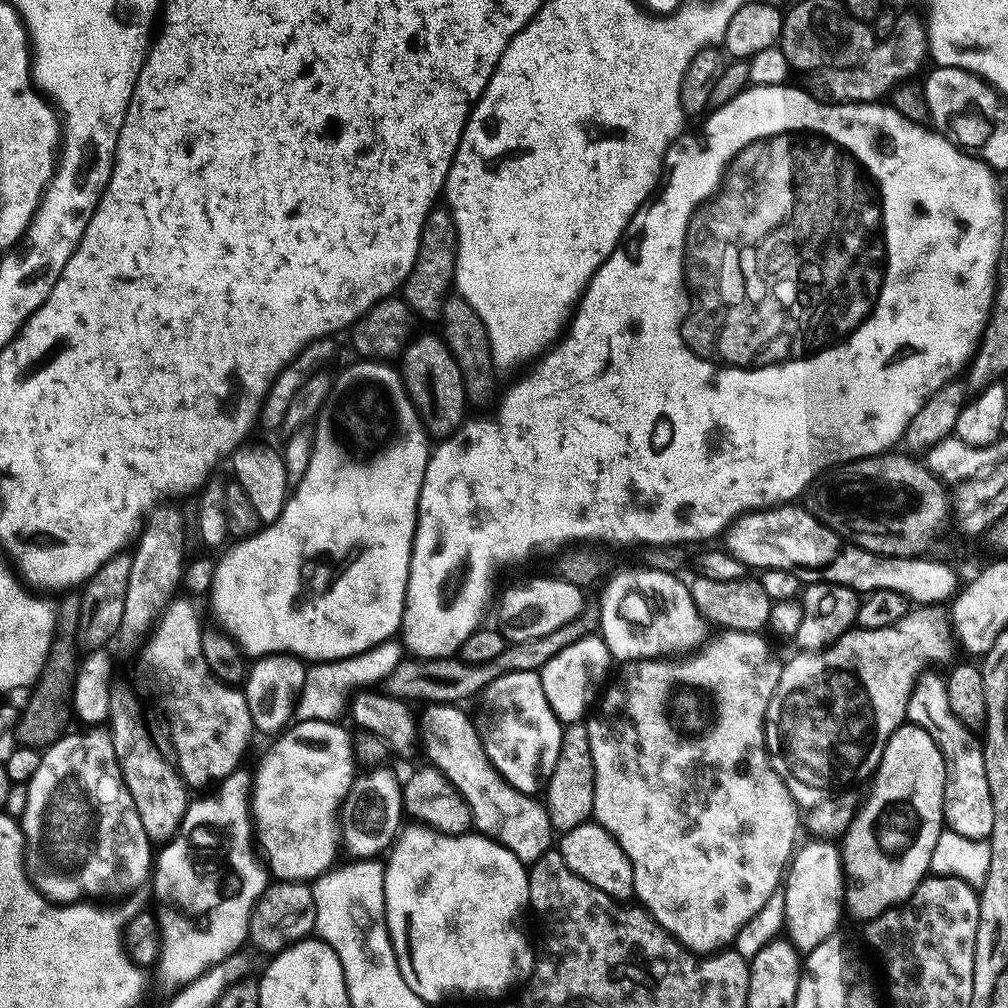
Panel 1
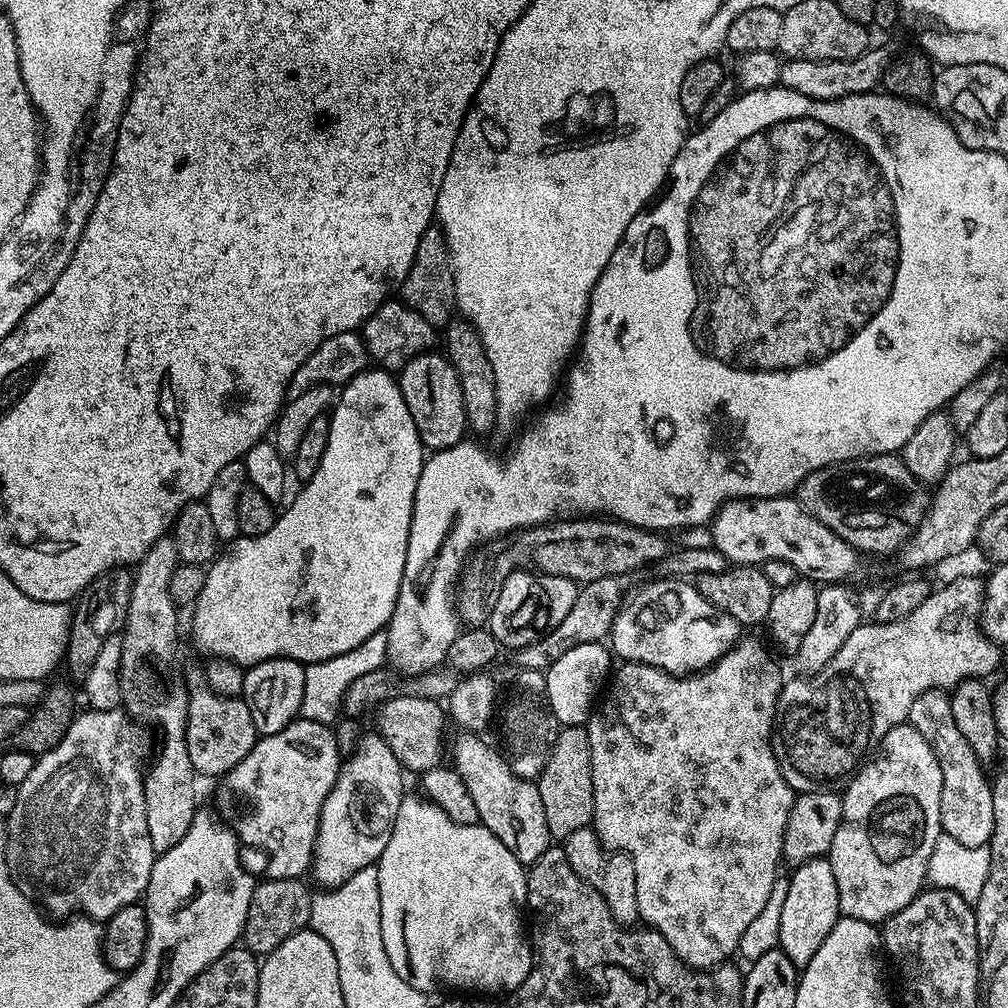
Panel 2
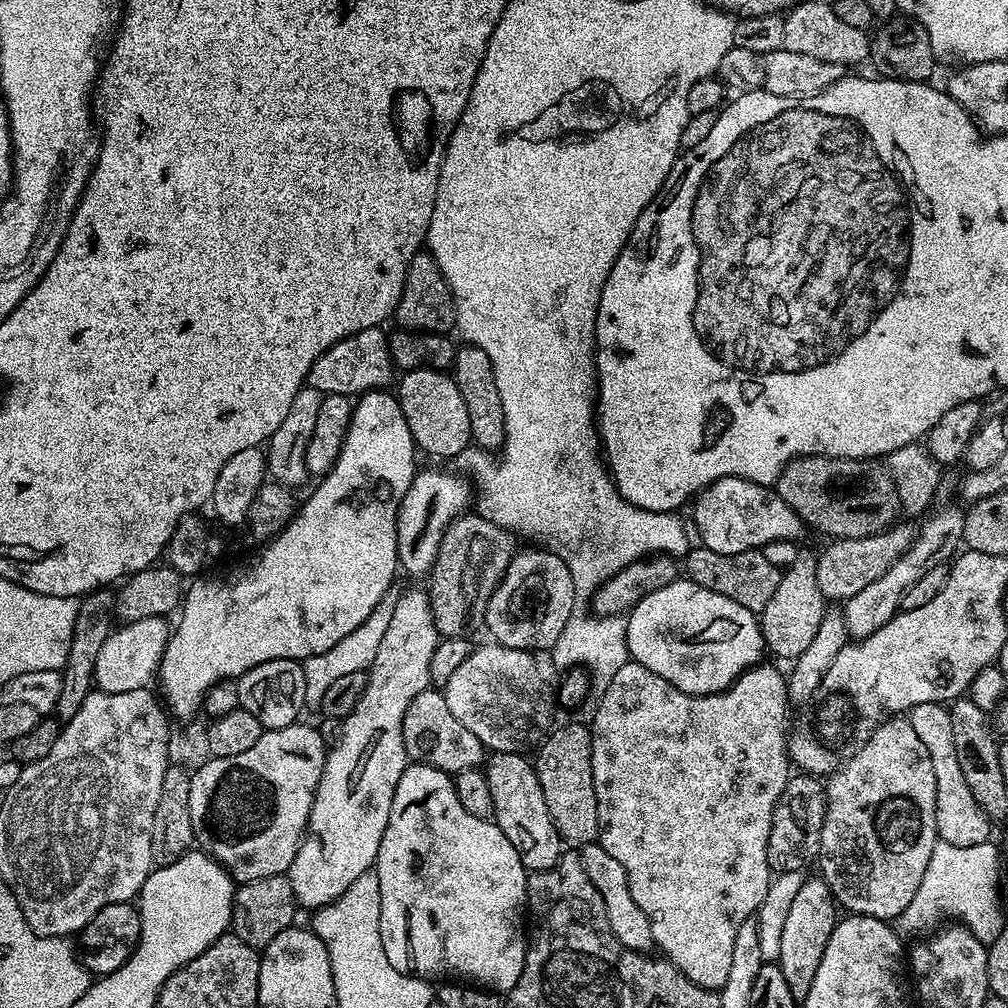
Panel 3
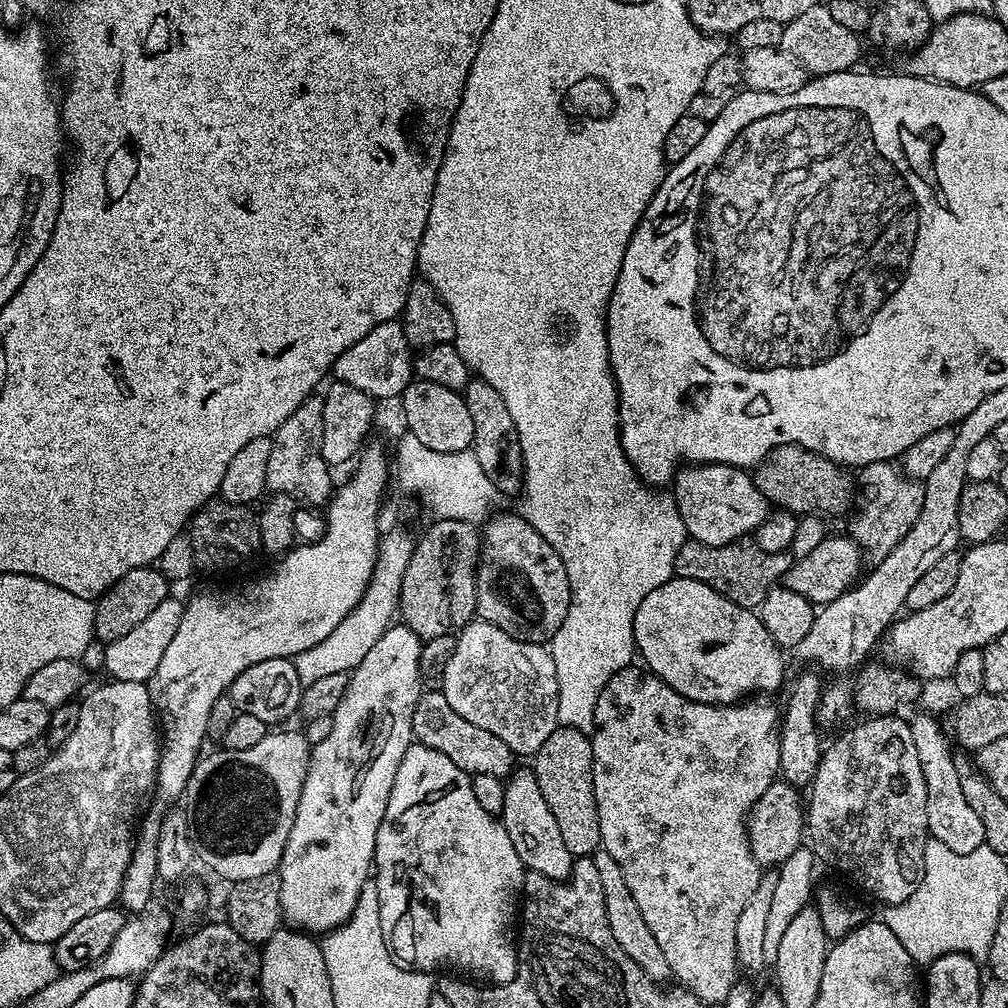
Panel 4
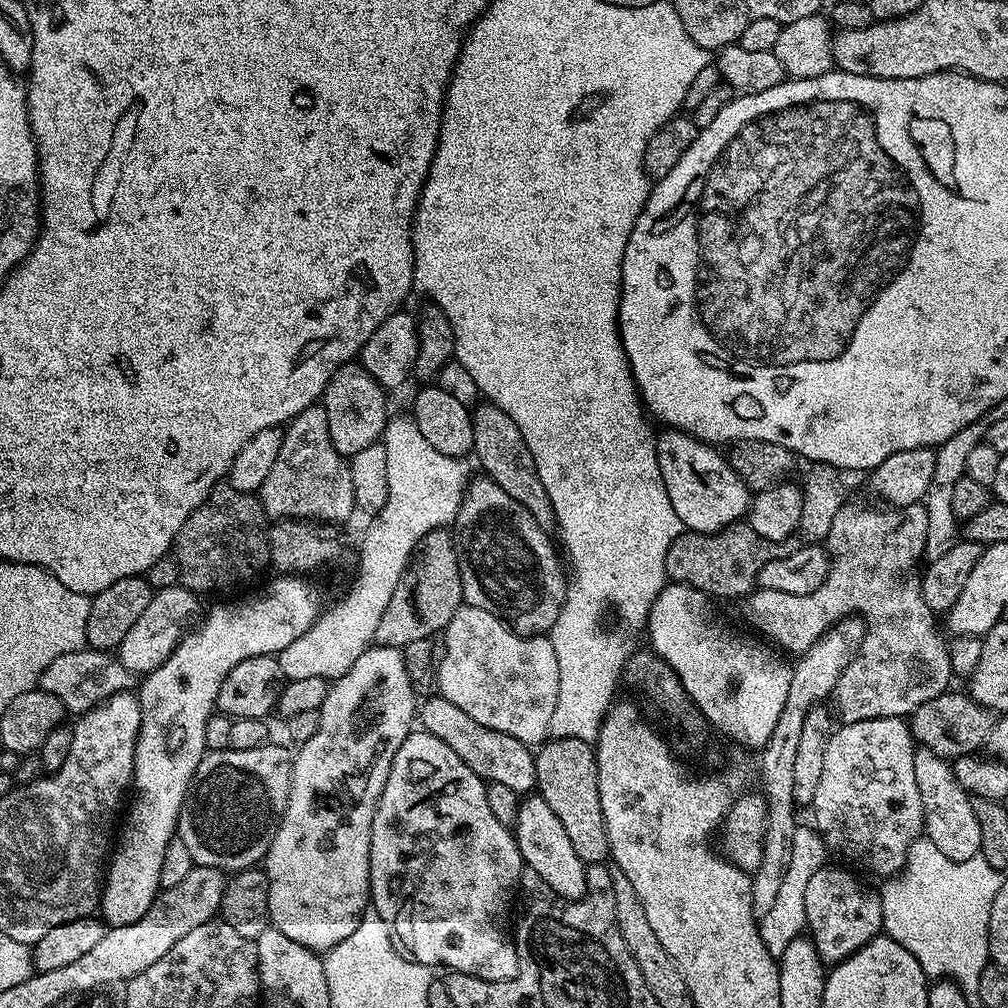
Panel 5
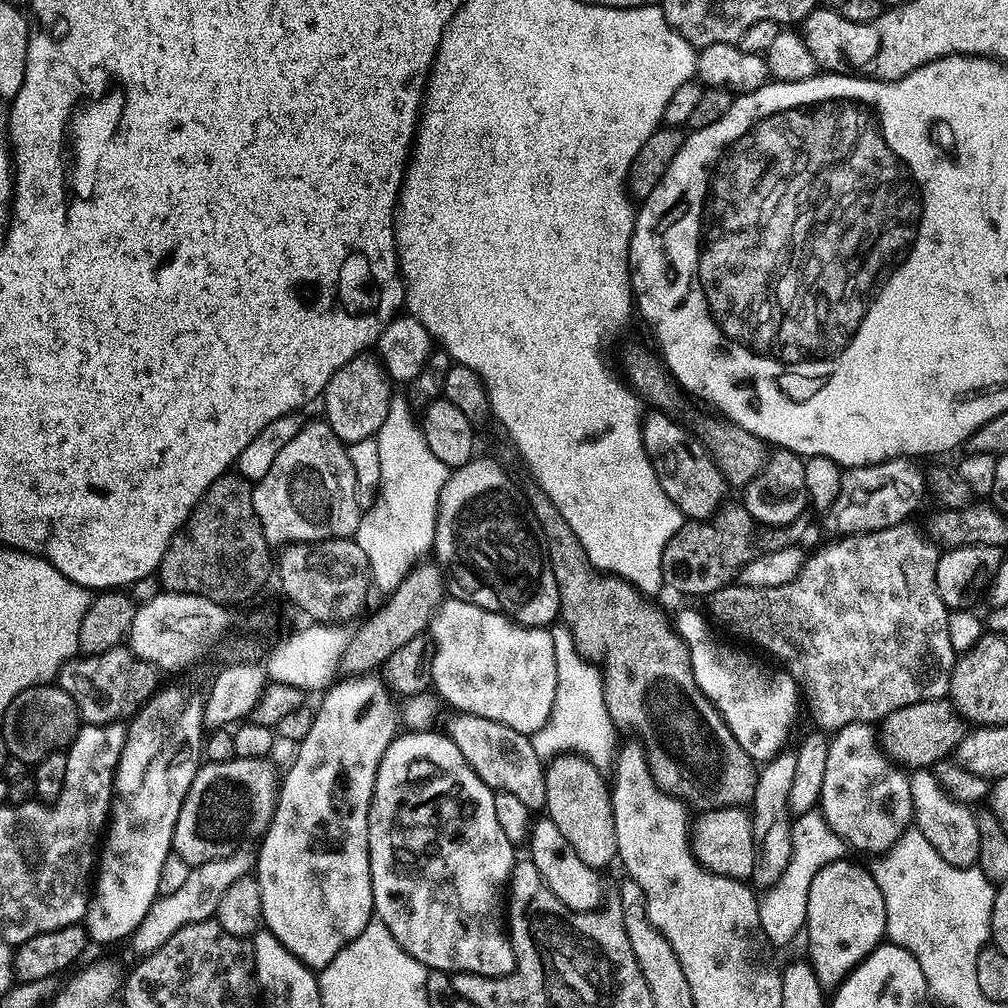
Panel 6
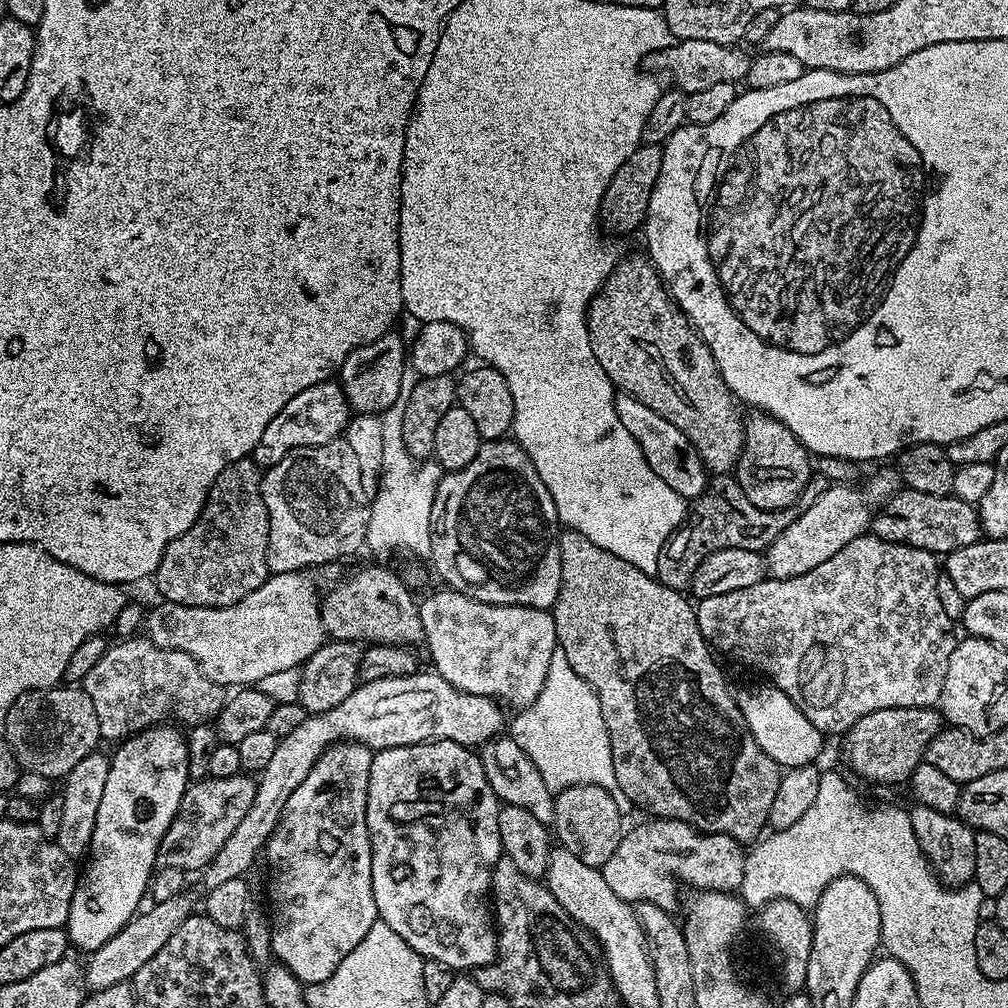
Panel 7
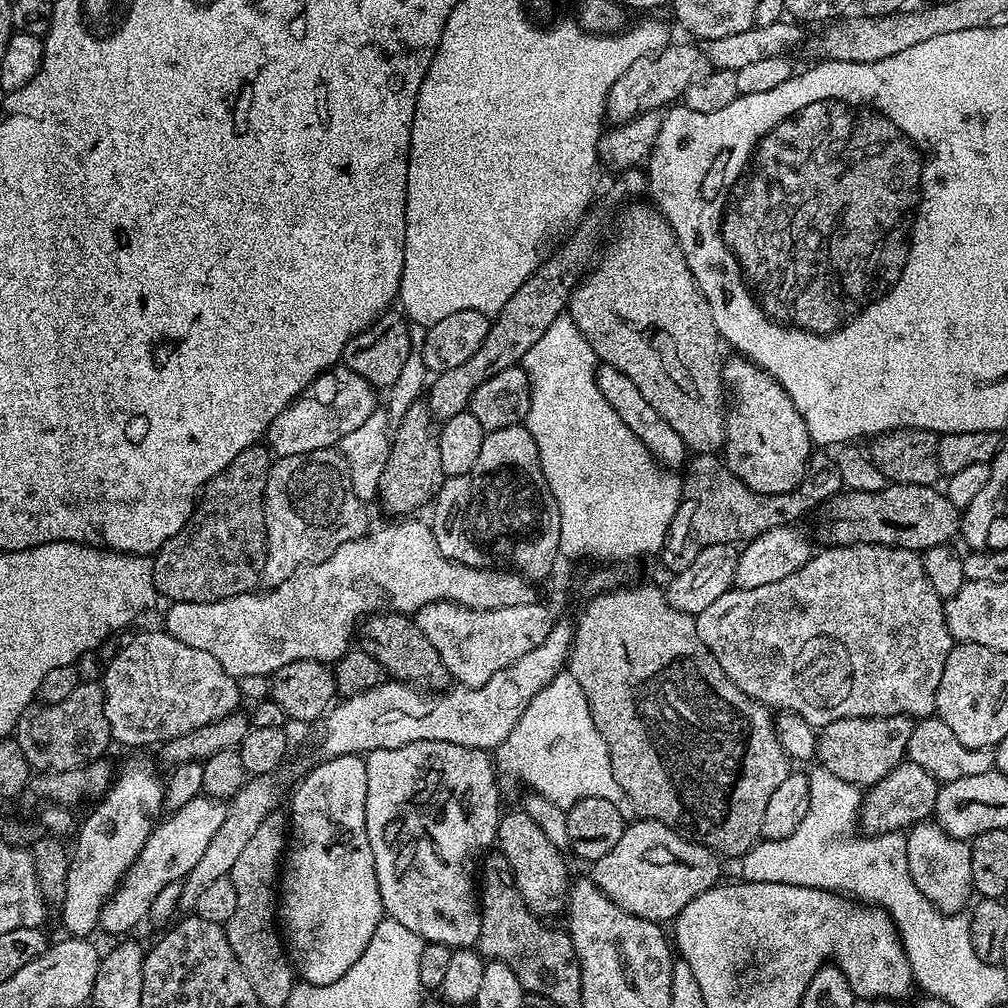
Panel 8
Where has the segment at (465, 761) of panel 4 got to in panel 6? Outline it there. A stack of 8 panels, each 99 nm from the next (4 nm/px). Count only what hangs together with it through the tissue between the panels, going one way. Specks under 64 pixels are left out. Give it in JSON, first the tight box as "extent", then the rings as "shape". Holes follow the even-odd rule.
{"extent":[446,714,546,810],"shape":[[[467,714],[453,717],[446,732],[452,737],[454,746],[462,750],[462,758],[470,762],[470,770],[474,770],[474,774],[478,774],[478,778],[482,778],[493,792],[514,794],[514,798],[519,798],[529,810],[543,809],[546,802],[546,764],[534,750],[531,739],[518,730],[510,730],[510,726],[502,726],[502,722],[490,722],[490,718]]]}

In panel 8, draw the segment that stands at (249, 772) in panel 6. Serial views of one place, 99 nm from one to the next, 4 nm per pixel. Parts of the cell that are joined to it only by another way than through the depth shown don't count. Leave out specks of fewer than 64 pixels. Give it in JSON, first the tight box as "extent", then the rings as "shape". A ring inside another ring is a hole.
{"extent":[99,794,228,938],"shape":[[[201,794],[186,802],[186,806],[176,812],[165,815],[153,828],[150,838],[146,838],[146,846],[121,880],[116,893],[104,901],[99,927],[116,936],[112,938],[120,938],[131,933],[128,931],[135,924],[145,923],[150,906],[154,906],[154,898],[158,898],[158,893],[170,886],[170,882],[183,881],[190,870],[194,870],[195,864],[202,859],[206,846],[210,846],[214,834],[221,829],[222,822],[226,822],[227,813],[228,805],[225,801],[213,800],[212,797]]]}

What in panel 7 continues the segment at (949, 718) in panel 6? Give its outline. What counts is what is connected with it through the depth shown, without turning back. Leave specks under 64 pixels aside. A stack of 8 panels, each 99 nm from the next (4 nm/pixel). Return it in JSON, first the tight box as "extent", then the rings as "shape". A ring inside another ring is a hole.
{"extent":[843,707,943,785],"shape":[[[935,707],[874,710],[874,714],[858,718],[858,722],[843,733],[844,760],[864,780],[873,780],[876,784],[907,785],[924,759],[926,746],[930,746],[943,726],[943,717]]]}

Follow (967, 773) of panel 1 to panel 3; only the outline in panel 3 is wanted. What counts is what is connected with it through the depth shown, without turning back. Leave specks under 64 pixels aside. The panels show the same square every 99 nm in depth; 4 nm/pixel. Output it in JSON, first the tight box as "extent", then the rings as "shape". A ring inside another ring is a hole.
{"extent":[906,700,993,846],"shape":[[[931,700],[914,706],[906,719],[914,726],[914,734],[922,738],[922,746],[930,754],[934,766],[934,786],[936,787],[936,834],[939,839],[950,842],[950,846],[978,846],[989,843],[993,825],[988,815],[974,802],[974,794],[962,775],[962,765],[958,762],[958,750],[954,746],[954,730],[950,726],[950,714],[943,703]]]}

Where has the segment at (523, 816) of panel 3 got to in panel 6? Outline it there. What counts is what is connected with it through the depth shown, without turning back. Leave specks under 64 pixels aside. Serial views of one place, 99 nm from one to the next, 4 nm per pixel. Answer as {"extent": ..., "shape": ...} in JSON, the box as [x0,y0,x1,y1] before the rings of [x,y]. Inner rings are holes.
{"extent":[526,818,604,912],"shape":[[[547,818],[537,819],[533,823],[526,841],[527,855],[538,866],[538,874],[546,882],[546,886],[554,893],[568,908],[579,912],[590,912],[601,907],[600,899],[604,896],[604,888],[600,885],[601,873],[595,868],[586,866],[582,858],[570,842],[558,831],[558,826]]]}

